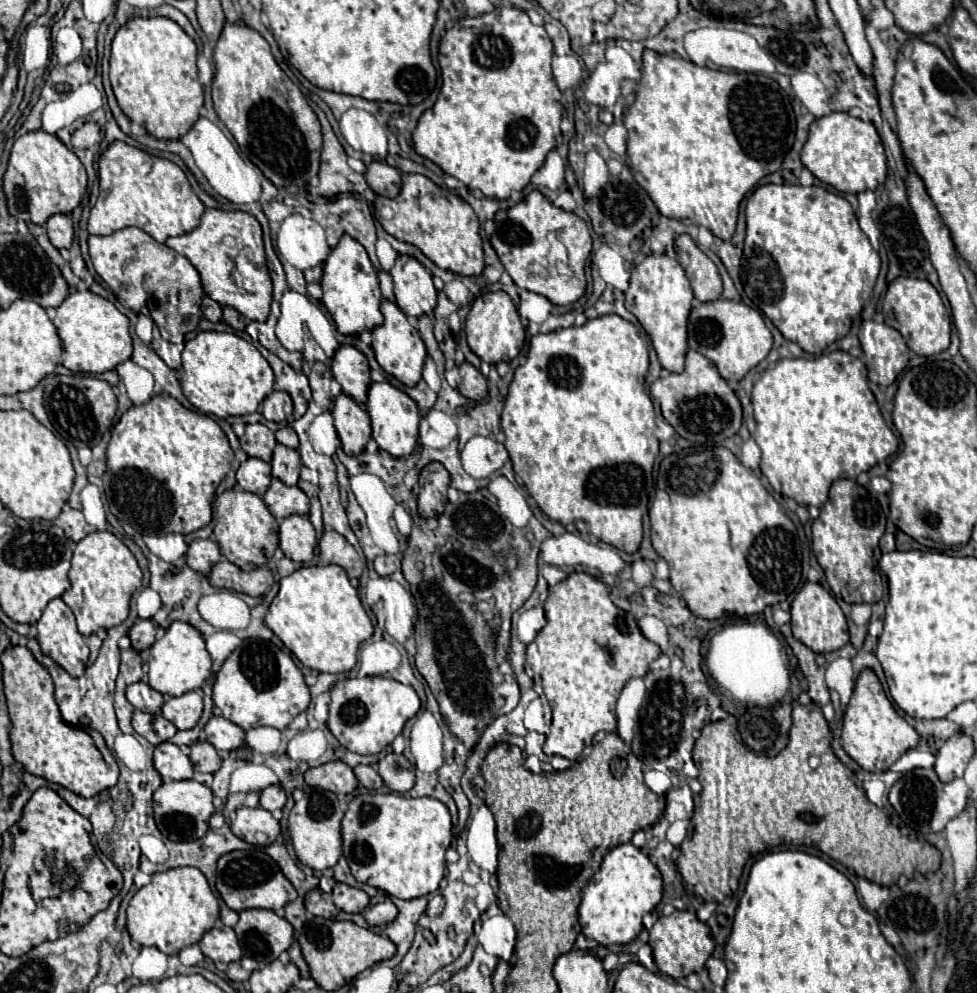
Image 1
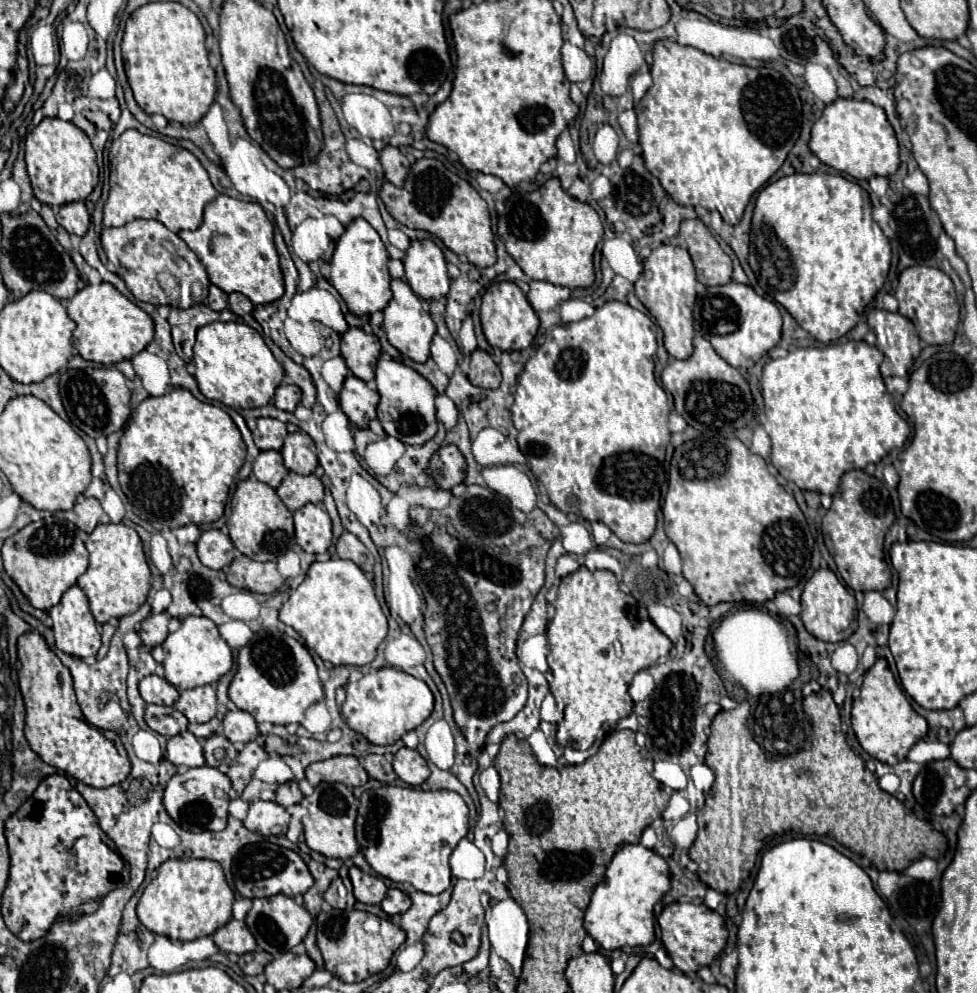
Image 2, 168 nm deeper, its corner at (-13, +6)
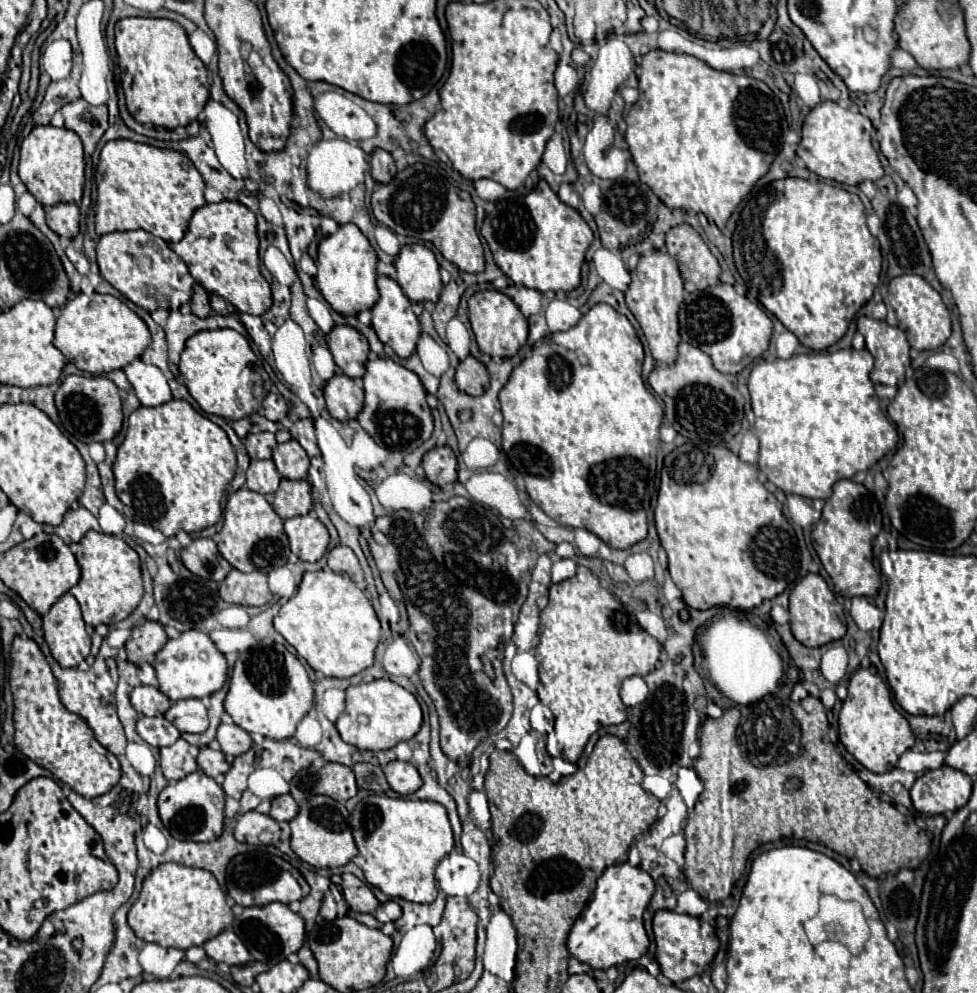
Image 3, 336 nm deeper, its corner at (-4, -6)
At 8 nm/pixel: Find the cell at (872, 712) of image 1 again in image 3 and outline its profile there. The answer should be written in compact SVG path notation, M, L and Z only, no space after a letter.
M875 667L857 669L849 681L849 695L839 713L839 741L869 771L885 773L897 765L897 759L913 747L915 739L907 719L893 707L891 693Z

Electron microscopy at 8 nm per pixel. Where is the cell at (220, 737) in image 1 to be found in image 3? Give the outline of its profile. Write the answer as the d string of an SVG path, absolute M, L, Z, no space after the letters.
M221 723L219 729L217 729L217 741L219 741L223 753L235 755L235 757L249 751L251 745L253 745L251 735L245 729L241 729L239 725L235 725L235 723L233 725Z

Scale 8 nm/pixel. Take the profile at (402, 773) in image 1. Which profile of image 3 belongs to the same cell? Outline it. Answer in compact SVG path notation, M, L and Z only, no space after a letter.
M391 761L385 767L385 777L391 789L397 791L399 795L415 793L423 783L419 777L419 771L411 763L405 763L405 761Z

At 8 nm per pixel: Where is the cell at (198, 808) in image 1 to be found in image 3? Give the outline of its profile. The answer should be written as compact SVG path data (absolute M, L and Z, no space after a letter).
M201 769L189 773L187 777L169 783L159 793L159 815L165 829L181 841L215 841L223 831L223 809L225 809L225 793L223 787L207 777Z

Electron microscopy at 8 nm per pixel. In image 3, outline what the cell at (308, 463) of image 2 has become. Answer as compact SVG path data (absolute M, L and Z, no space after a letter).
M295 439L277 445L277 449L273 451L273 461L277 465L279 475L285 479L305 479L307 477L307 469L309 469L307 453Z

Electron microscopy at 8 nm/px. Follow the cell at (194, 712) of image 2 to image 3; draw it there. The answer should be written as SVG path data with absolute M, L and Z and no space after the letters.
M201 699L173 701L169 711L165 713L165 719L171 721L181 733L203 733L209 725L207 709Z

